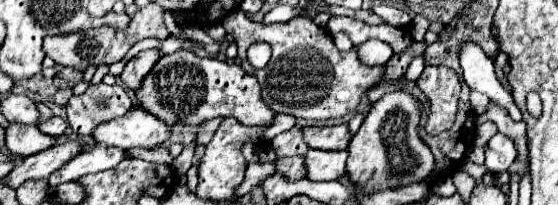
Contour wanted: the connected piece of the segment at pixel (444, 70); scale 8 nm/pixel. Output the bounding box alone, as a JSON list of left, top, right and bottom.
[417,67,461,135]

